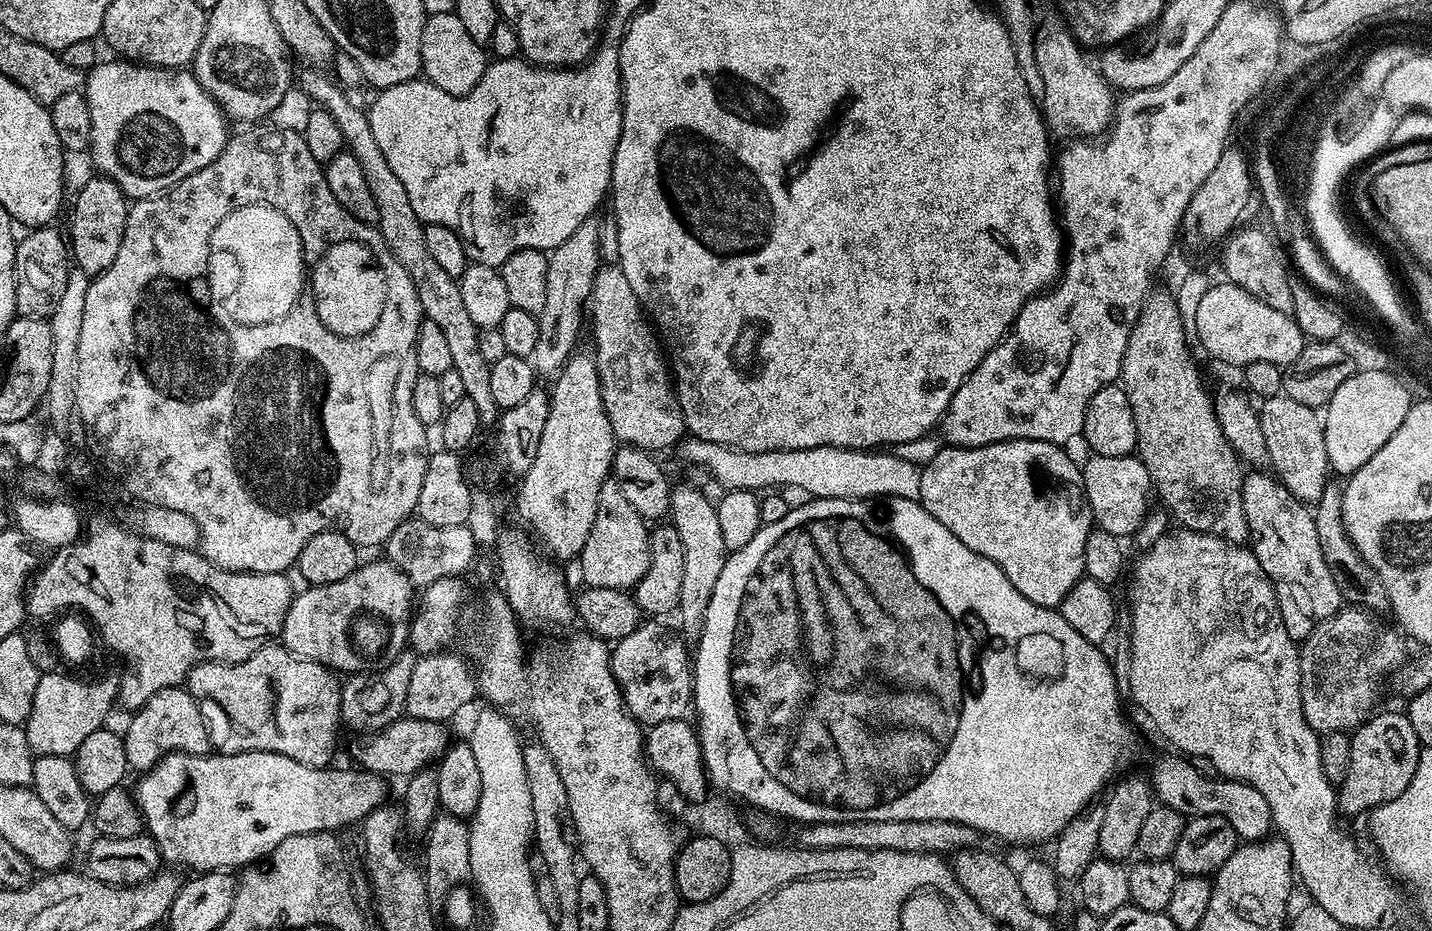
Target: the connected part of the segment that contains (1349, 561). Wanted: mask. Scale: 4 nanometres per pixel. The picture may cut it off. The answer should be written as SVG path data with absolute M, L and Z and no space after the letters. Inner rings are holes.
M1330 482L1326 490L1322 490L1322 498L1316 501L1312 517L1314 518L1314 530L1318 530L1318 542L1322 546L1322 558L1326 558L1326 566L1330 566L1330 574L1334 574L1334 582L1338 582L1341 601L1345 605L1355 606L1365 610L1377 610L1376 608L1387 609L1388 591L1378 578L1378 574L1358 554L1354 542L1346 534L1346 526L1342 522L1342 496L1343 487L1339 483Z

